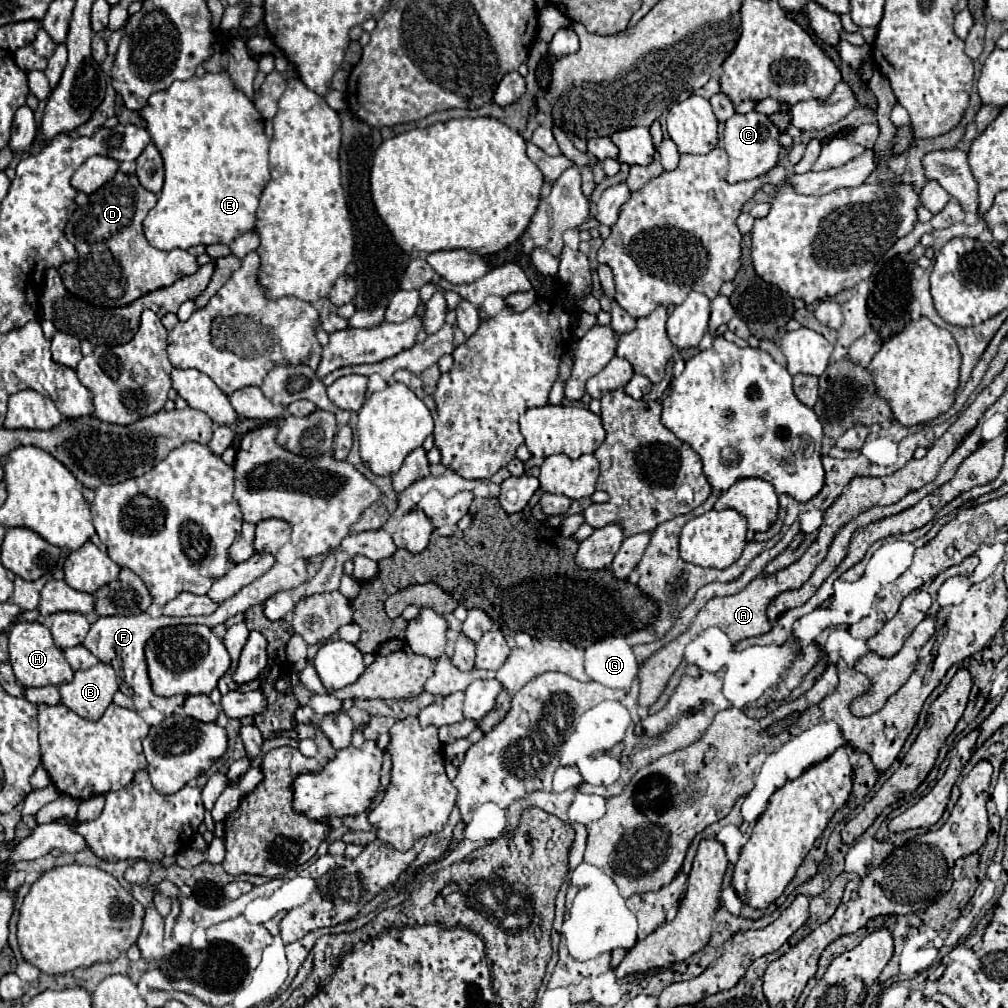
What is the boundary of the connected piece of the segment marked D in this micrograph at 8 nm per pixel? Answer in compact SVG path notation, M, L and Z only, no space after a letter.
M117 172L111 182L89 196L89 202L79 206L67 224L67 240L77 248L79 258L59 268L65 288L95 306L117 308L131 304L151 290L171 286L183 276L195 274L199 264L187 250L163 252L147 244L141 222L155 204L157 196L147 192L135 174L123 172Z

